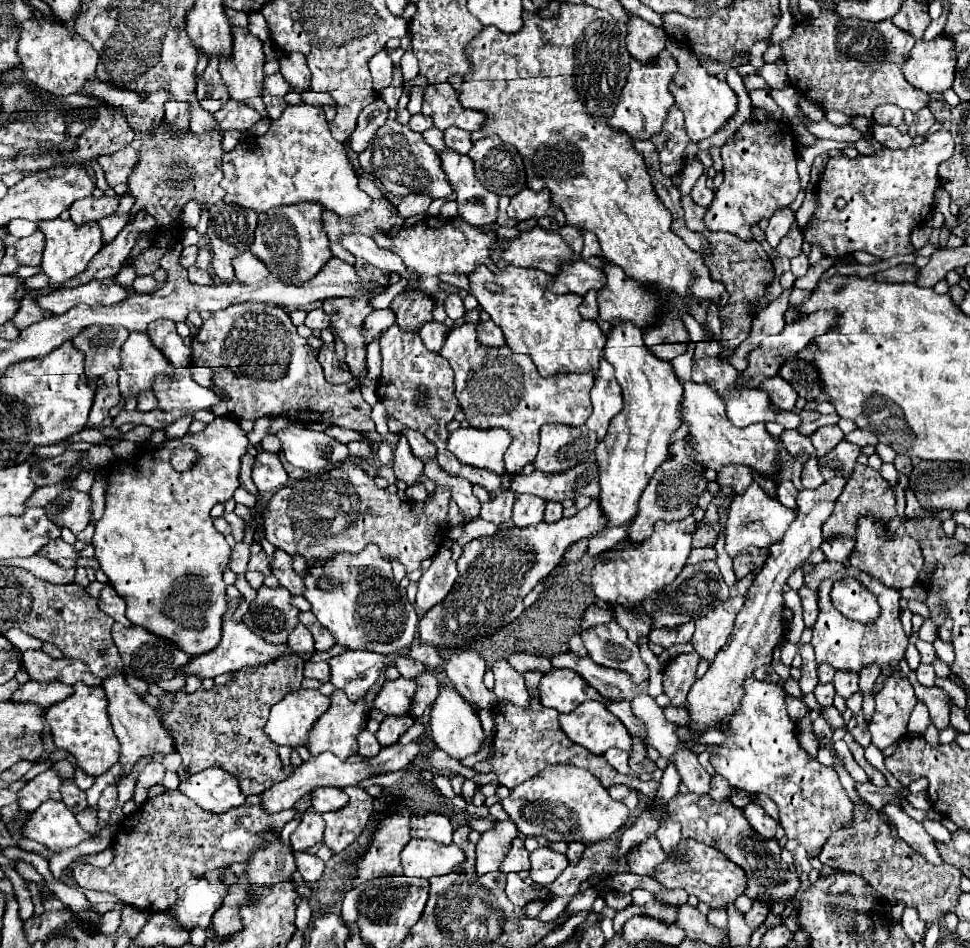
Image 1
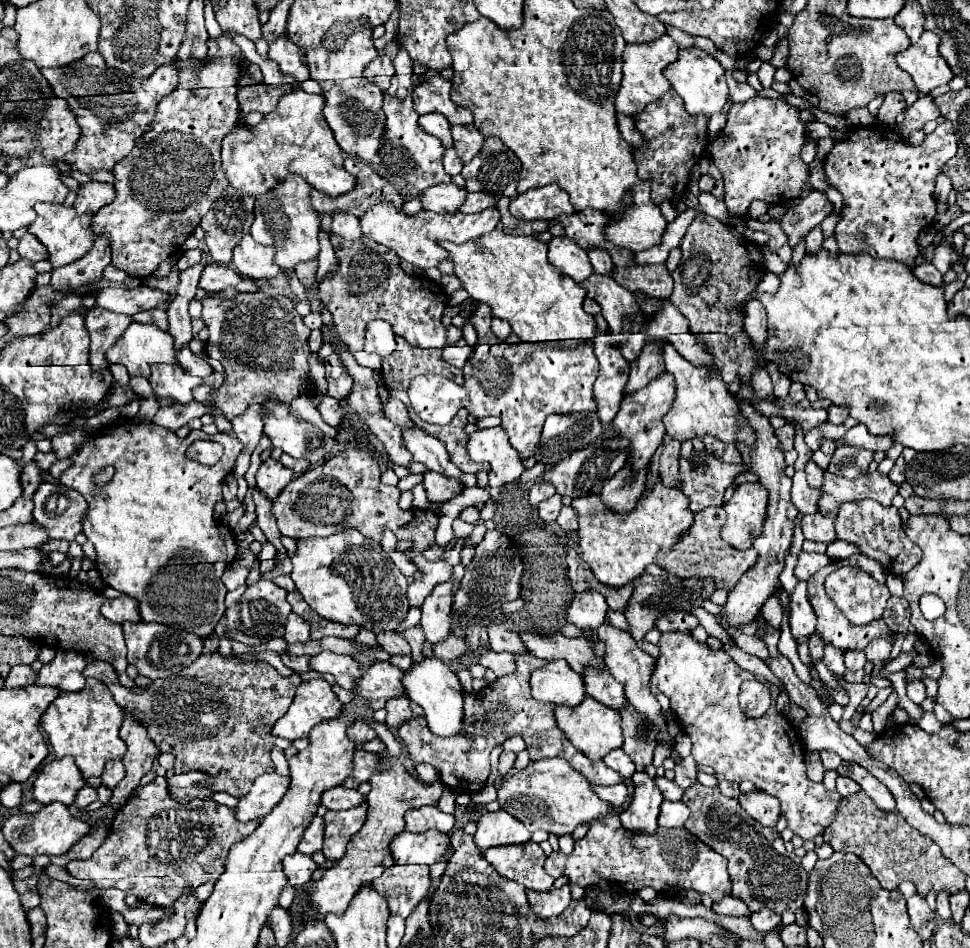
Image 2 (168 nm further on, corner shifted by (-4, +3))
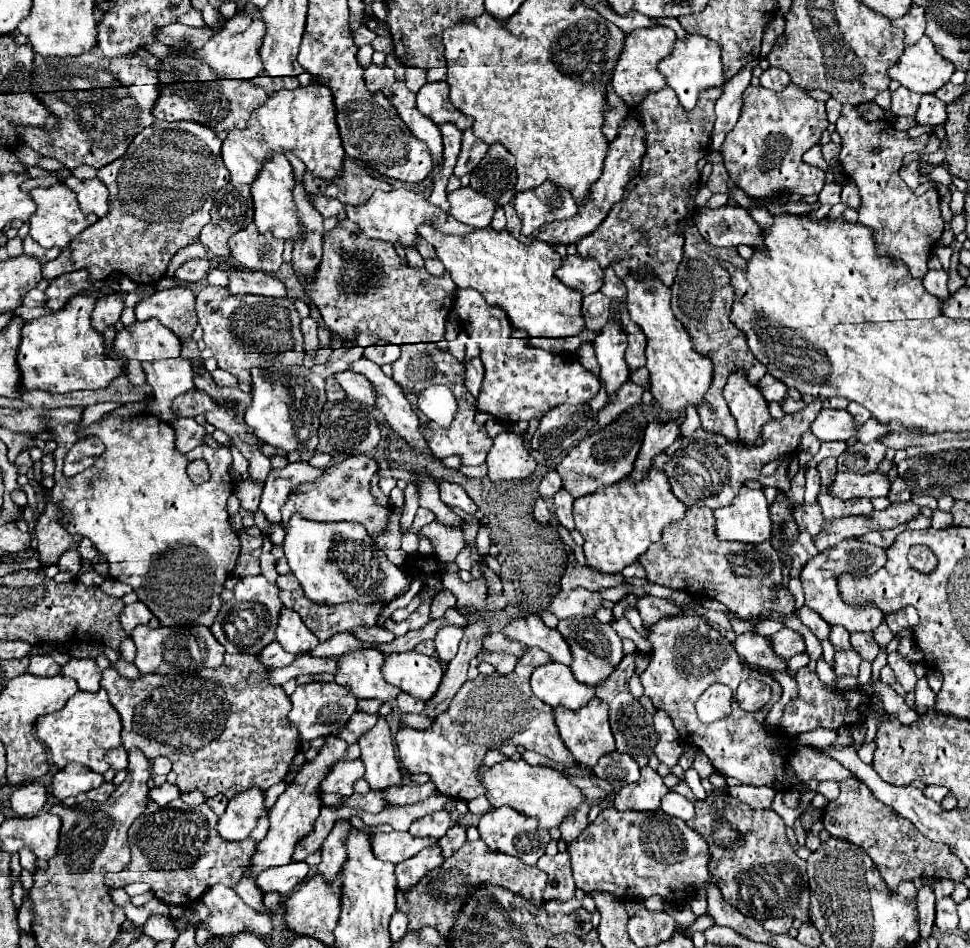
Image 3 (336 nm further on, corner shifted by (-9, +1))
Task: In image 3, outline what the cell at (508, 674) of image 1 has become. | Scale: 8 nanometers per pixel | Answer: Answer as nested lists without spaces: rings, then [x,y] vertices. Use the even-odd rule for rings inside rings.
[[[481,650],[477,654],[477,660],[479,662],[489,662],[499,674],[509,674],[513,670],[513,666],[517,664],[517,660],[511,654],[505,654],[505,652],[487,652],[487,650]]]

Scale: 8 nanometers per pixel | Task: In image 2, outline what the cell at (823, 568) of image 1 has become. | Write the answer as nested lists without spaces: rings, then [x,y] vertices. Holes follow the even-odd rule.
[[[800,552],[798,556],[798,566],[794,570],[794,574],[798,576],[798,580],[808,580],[810,576],[814,576],[820,568],[832,564],[832,558],[828,558],[826,554],[808,554],[808,552]]]

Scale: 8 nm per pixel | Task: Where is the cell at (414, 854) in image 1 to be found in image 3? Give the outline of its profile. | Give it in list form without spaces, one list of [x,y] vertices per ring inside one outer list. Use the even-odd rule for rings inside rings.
[[[389,832],[389,834],[375,834],[371,838],[373,854],[381,860],[399,864],[415,854],[419,854],[423,848],[431,848],[435,842],[433,838],[415,838],[409,832]]]

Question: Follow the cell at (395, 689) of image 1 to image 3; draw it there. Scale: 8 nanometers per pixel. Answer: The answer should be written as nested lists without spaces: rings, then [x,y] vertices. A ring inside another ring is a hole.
[[[355,650],[339,656],[335,662],[335,682],[349,684],[355,698],[377,698],[389,702],[401,692],[385,682],[381,674],[383,654],[379,650]]]

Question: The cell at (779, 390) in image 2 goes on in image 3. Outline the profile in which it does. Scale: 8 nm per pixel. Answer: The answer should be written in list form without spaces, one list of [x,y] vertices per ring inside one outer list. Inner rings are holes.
[[[765,374],[759,380],[759,390],[763,392],[767,402],[783,402],[787,396],[787,386],[783,382],[779,382],[777,378],[773,378],[771,374]]]

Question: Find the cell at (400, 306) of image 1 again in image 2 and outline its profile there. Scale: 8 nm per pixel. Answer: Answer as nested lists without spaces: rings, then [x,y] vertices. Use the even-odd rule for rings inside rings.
[[[332,234],[330,240],[334,244],[336,256],[340,260],[340,270],[320,282],[320,300],[334,314],[336,332],[338,332],[340,340],[352,352],[364,348],[364,330],[366,330],[366,324],[370,320],[376,320],[376,318],[388,321],[394,333],[404,338],[412,346],[442,348],[446,344],[446,328],[442,326],[442,310],[444,310],[444,306],[448,302],[448,296],[446,296],[446,292],[442,290],[442,286],[438,282],[430,280],[428,276],[408,276],[400,268],[398,256],[382,256],[380,250],[386,250],[386,248],[380,246],[380,244],[374,244],[374,252],[370,248],[370,252],[366,256],[350,256],[350,242],[348,240],[344,240],[340,236],[334,236],[334,234]]]

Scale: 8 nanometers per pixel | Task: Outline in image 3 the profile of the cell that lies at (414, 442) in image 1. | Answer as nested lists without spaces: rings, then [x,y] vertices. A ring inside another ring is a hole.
[[[351,370],[345,372],[337,372],[335,380],[339,382],[339,386],[345,390],[345,394],[353,400],[359,400],[361,404],[367,406],[375,406],[375,394],[373,394],[373,386],[369,384],[369,380],[361,374],[355,374]]]

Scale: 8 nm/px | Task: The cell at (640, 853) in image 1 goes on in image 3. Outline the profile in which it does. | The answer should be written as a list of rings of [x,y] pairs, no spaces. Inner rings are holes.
[[[649,766],[641,768],[641,778],[629,786],[623,786],[613,800],[617,810],[657,810],[661,796],[667,792],[663,778]]]

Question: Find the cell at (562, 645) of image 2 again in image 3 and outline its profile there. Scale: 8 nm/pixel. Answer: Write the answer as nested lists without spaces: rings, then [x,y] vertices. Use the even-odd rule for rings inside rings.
[[[535,614],[511,620],[501,632],[527,646],[537,646],[537,648],[545,650],[547,654],[551,654],[553,662],[561,662],[567,666],[571,664],[571,650],[569,650],[567,642],[563,640],[563,636],[557,630],[547,628],[543,624],[543,620]]]

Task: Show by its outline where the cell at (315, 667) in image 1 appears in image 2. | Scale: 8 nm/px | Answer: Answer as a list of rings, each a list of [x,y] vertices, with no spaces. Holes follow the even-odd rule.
[[[282,654],[282,660],[288,668],[292,668],[294,672],[302,674],[302,672],[310,672],[310,658],[308,656],[288,656],[288,654]]]

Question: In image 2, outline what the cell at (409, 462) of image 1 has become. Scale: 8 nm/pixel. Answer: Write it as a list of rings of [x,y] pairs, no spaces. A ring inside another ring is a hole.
[[[432,470],[424,472],[422,484],[426,488],[426,494],[428,494],[430,502],[446,502],[446,500],[450,500],[450,498],[454,498],[462,492],[460,480],[448,478],[448,476],[432,472]]]

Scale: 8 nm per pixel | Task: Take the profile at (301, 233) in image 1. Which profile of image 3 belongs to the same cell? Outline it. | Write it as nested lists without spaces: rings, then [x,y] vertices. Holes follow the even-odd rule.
[[[275,154],[273,158],[265,160],[265,166],[261,168],[261,176],[257,176],[257,182],[253,182],[253,186],[251,186],[251,198],[253,198],[253,210],[255,210],[253,222],[257,224],[259,232],[271,230],[277,238],[297,240],[301,226],[297,220],[293,196],[291,196],[293,186],[295,186],[293,168],[283,154]]]

